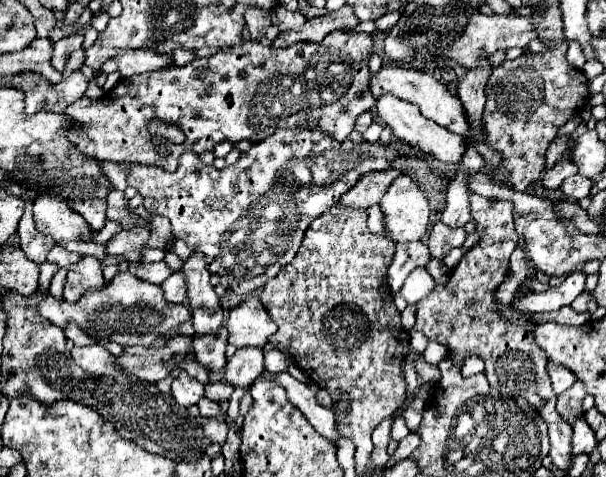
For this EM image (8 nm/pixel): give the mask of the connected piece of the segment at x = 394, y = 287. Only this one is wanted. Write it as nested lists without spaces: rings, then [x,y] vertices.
[[[421,241],[397,243],[396,252],[387,273],[387,283],[392,294],[400,291],[408,275],[417,267],[427,267],[431,253]]]

